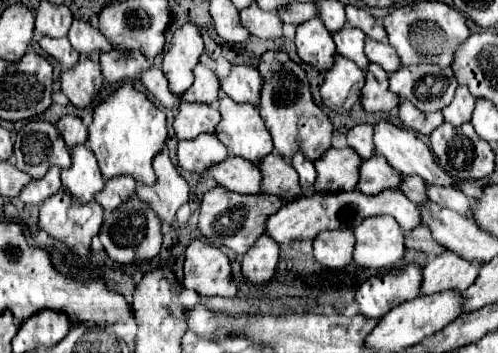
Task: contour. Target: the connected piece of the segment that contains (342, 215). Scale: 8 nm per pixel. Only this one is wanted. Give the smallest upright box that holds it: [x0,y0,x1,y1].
[266,189,420,243]

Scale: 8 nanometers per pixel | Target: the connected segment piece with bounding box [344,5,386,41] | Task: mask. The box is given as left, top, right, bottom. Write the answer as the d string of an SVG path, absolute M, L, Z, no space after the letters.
M346 5L346 19L348 25L362 29L368 37L372 37L374 41L386 41L386 31L382 25L376 23L376 19L372 17L372 13L368 9L360 9L354 5Z

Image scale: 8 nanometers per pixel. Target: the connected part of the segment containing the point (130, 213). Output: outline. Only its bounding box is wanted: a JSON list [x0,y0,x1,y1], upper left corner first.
[100,195,162,263]

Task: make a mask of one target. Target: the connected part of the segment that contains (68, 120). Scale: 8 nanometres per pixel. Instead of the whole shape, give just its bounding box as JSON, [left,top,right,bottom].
[56,115,86,147]

